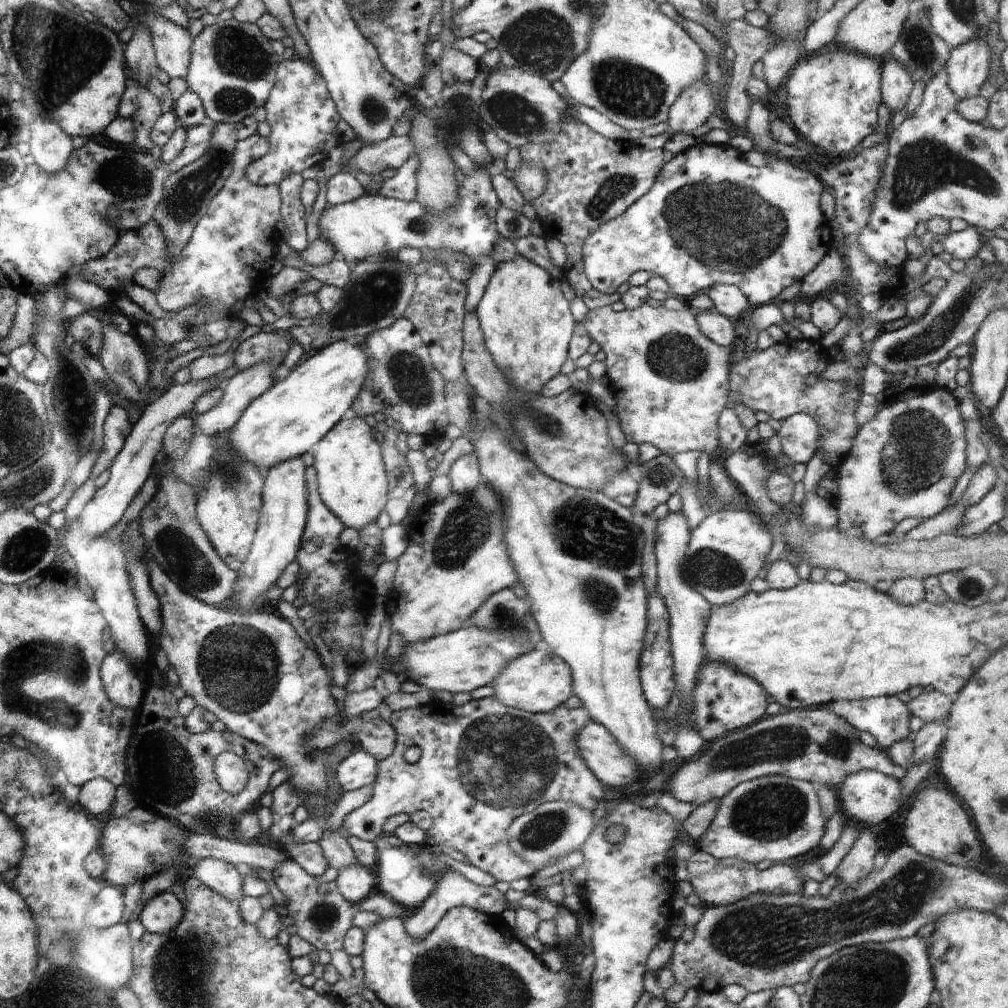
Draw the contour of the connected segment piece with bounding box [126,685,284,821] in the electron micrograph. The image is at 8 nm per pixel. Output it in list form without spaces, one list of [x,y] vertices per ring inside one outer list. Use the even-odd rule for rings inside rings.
[[[159,685],[147,686],[140,707],[137,709],[135,719],[136,728],[132,742],[129,743],[128,753],[130,754],[130,780],[128,786],[132,784],[132,792],[138,802],[138,806],[162,815],[168,819],[177,820],[180,814],[190,814],[194,821],[209,814],[220,814],[220,816],[234,817],[240,812],[246,812],[258,806],[259,799],[268,792],[268,784],[272,774],[284,764],[274,758],[264,746],[243,738],[230,730],[213,731],[211,728],[206,732],[196,734],[191,733],[185,725],[185,718],[178,712],[178,700],[172,694],[170,687],[161,687]],[[221,752],[233,752],[243,758],[247,766],[248,782],[240,794],[232,796],[226,794],[214,774],[214,757]]]

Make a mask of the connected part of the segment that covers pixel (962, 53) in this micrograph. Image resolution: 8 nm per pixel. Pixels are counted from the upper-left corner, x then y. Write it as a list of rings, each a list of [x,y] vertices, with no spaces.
[[[970,40],[962,46],[950,49],[950,58],[946,62],[948,88],[959,101],[976,98],[980,94],[982,84],[988,80],[991,72],[989,42]]]

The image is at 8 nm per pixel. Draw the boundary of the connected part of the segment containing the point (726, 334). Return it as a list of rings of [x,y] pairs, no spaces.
[[[702,310],[696,315],[700,332],[723,347],[733,347],[736,343],[736,322],[721,315],[716,310]]]

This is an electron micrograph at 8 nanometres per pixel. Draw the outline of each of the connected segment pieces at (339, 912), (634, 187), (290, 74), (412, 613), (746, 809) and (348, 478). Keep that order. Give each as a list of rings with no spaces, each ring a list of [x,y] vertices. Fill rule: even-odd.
[[[286,858],[282,864],[274,866],[275,884],[289,900],[287,908],[292,920],[295,920],[297,934],[312,944],[316,950],[331,954],[331,964],[336,968],[342,980],[355,980],[354,969],[350,965],[351,956],[343,949],[346,932],[353,926],[352,918],[355,912],[352,905],[338,890],[336,881],[320,882],[318,878],[308,874],[295,860]]]
[[[577,117],[568,120],[568,122],[564,122],[564,124],[560,126],[558,134],[554,134],[554,140],[552,140],[552,142],[532,142],[532,144],[524,144],[522,148],[519,148],[519,153],[524,162],[534,164],[534,166],[538,166],[538,168],[542,168],[542,170],[546,172],[546,180],[548,180],[546,190],[544,190],[538,198],[530,200],[530,204],[532,204],[536,212],[537,220],[542,222],[544,232],[541,236],[545,240],[558,240],[558,242],[564,245],[566,253],[566,262],[563,266],[564,280],[567,280],[570,286],[574,288],[574,292],[576,292],[575,296],[582,298],[586,306],[590,308],[604,305],[611,306],[617,300],[621,300],[623,293],[632,285],[645,285],[654,274],[646,272],[646,270],[638,270],[628,278],[628,284],[624,284],[610,296],[603,295],[599,291],[596,291],[591,286],[585,274],[583,246],[585,240],[596,228],[600,228],[602,224],[606,224],[608,220],[612,220],[612,218],[616,218],[616,216],[622,216],[640,196],[646,194],[652,184],[654,184],[654,180],[656,180],[662,167],[669,160],[672,160],[675,154],[663,148],[644,150],[644,148],[634,146],[629,140],[617,141],[608,139],[592,130],[585,123],[582,123]]]
[[[306,58],[280,59],[274,88],[266,104],[266,122],[271,128],[268,152],[246,170],[246,178],[259,185],[280,184],[284,176],[301,173],[315,163],[323,164],[330,152],[343,145],[338,129],[341,116],[332,100],[326,82],[313,62]]]
[[[484,480],[482,484],[478,484],[474,490],[466,492],[466,494],[454,494],[454,492],[451,492],[442,502],[430,501],[424,509],[417,513],[416,518],[412,520],[412,524],[410,524],[406,531],[410,544],[408,544],[404,553],[397,559],[398,566],[395,571],[392,592],[389,595],[387,616],[391,622],[390,628],[392,634],[400,634],[406,644],[416,644],[416,642],[422,642],[422,640],[430,640],[430,638],[436,638],[436,636],[442,636],[443,634],[466,628],[471,624],[474,610],[478,610],[482,606],[482,602],[486,602],[495,592],[506,587],[512,587],[518,583],[518,576],[516,576],[514,566],[510,562],[510,554],[508,554],[506,542],[504,542],[504,520],[502,520],[502,514],[504,514],[504,510],[502,510],[502,498]]]
[[[780,775],[762,776],[741,782],[728,791],[728,794],[724,794],[722,798],[718,799],[720,806],[718,806],[708,830],[704,832],[700,840],[697,840],[696,844],[714,858],[725,859],[731,856],[755,865],[762,860],[778,863],[804,856],[819,846],[827,822],[820,809],[820,802],[816,795],[817,787],[818,785],[815,783]]]
[[[354,415],[333,426],[312,450],[320,498],[326,508],[348,528],[360,532],[385,508],[388,494],[386,468],[376,431]]]

